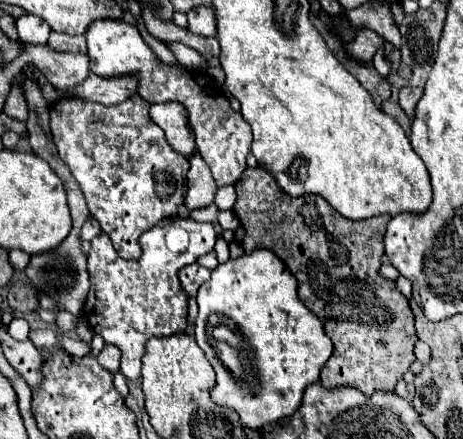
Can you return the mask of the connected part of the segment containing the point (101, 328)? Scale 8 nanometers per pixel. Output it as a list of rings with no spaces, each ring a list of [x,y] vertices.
[[[173,217],[157,223],[151,231],[145,231],[139,237],[143,253],[133,261],[119,259],[107,233],[101,233],[91,241],[91,291],[85,301],[83,317],[105,343],[119,347],[119,371],[127,381],[137,381],[141,377],[141,357],[149,337],[165,337],[187,331],[187,295],[181,291],[177,273],[181,267],[191,265],[201,255],[213,251],[215,239],[217,235],[211,223],[201,223],[191,217]]]

